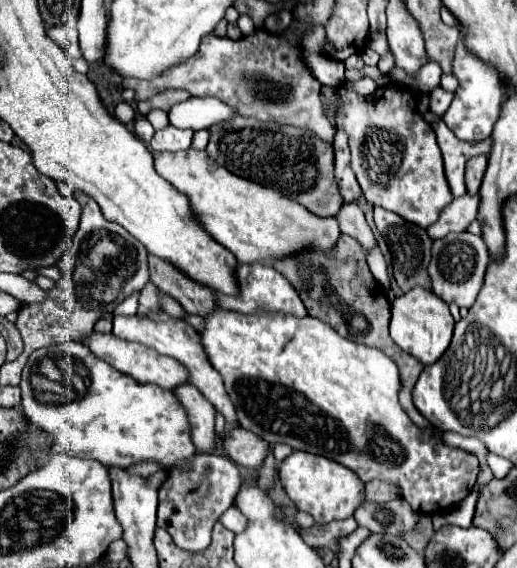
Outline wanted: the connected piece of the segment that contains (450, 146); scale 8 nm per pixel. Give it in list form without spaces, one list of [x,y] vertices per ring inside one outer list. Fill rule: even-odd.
[[[443,119],[439,121],[433,121],[431,123],[435,135],[437,135],[437,143],[441,147],[441,153],[443,153],[443,159],[445,159],[445,175],[447,175],[447,181],[449,181],[449,187],[451,187],[451,193],[457,197],[457,195],[463,195],[466,193],[465,181],[463,181],[463,171],[465,171],[465,165],[471,157],[477,157],[477,155],[489,155],[491,151],[491,137],[483,139],[483,141],[461,141],[455,137],[455,133],[445,125]]]

